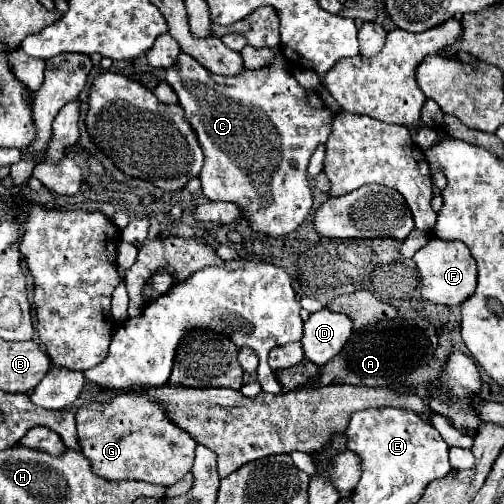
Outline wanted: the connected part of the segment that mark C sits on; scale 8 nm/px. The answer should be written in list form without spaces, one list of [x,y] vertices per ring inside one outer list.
[[[182,52],[176,64],[166,70],[166,82],[178,94],[178,104],[184,108],[188,120],[192,118],[190,124],[204,152],[204,166],[198,176],[202,194],[214,202],[236,204],[248,228],[258,234],[280,238],[294,232],[312,210],[312,190],[306,176],[308,160],[320,144],[326,144],[336,116],[334,110],[326,106],[318,92],[306,90],[294,80],[282,56],[276,56],[268,68],[246,70],[240,76],[224,78],[208,72],[200,62]]]

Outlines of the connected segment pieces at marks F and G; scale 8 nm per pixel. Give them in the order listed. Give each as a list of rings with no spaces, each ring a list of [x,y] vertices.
[[[430,238],[430,242],[414,254],[414,262],[422,280],[422,296],[434,304],[460,306],[476,290],[476,262],[462,242]]]
[[[122,392],[106,402],[88,402],[80,406],[76,412],[76,428],[78,433],[78,444],[80,452],[90,460],[92,472],[98,478],[104,480],[142,480],[150,484],[162,484],[172,486],[176,484],[184,474],[190,472],[194,464],[194,448],[196,440],[176,426],[164,408],[164,404],[158,398],[148,396],[148,392]]]

